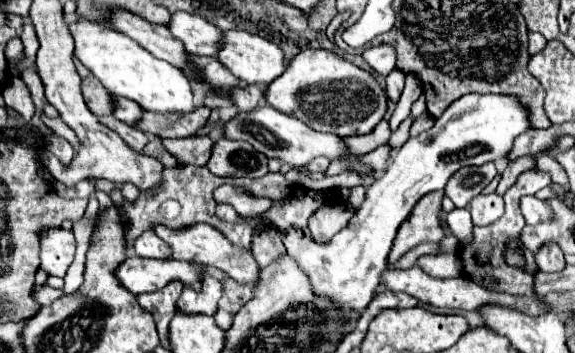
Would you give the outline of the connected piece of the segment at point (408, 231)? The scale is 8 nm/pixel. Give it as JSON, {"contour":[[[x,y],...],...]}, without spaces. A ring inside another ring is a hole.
{"contour":[[[439,190],[435,194],[425,194],[415,204],[409,218],[397,230],[397,236],[393,240],[393,248],[387,258],[389,264],[395,264],[407,250],[415,248],[417,244],[441,242],[441,238],[445,236],[439,226],[441,198],[443,198],[443,190]]]}

